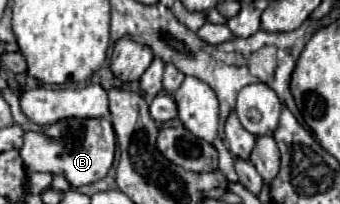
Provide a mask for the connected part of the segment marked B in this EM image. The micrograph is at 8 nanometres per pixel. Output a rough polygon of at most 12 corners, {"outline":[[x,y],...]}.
{"outline":[[65,119],[27,131],[27,173],[63,173],[71,187],[113,165],[109,119]]}

